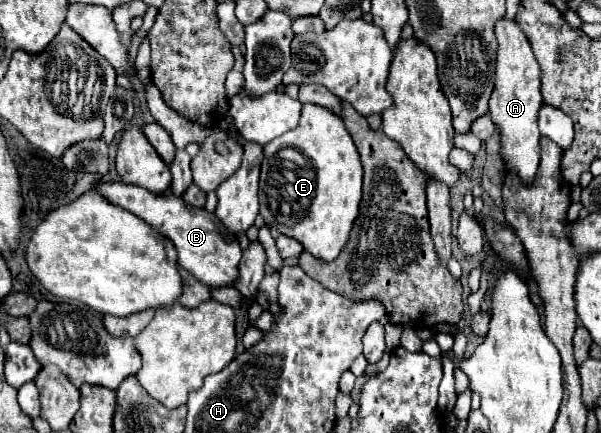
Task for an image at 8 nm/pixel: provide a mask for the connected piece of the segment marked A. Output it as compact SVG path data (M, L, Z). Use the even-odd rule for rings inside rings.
M503 18L495 24L495 34L499 42L497 50L497 70L495 70L495 88L489 98L489 116L501 132L501 158L507 170L515 170L521 182L529 184L539 166L539 128L537 114L543 106L539 92L539 64L533 56L531 44L521 28Z

